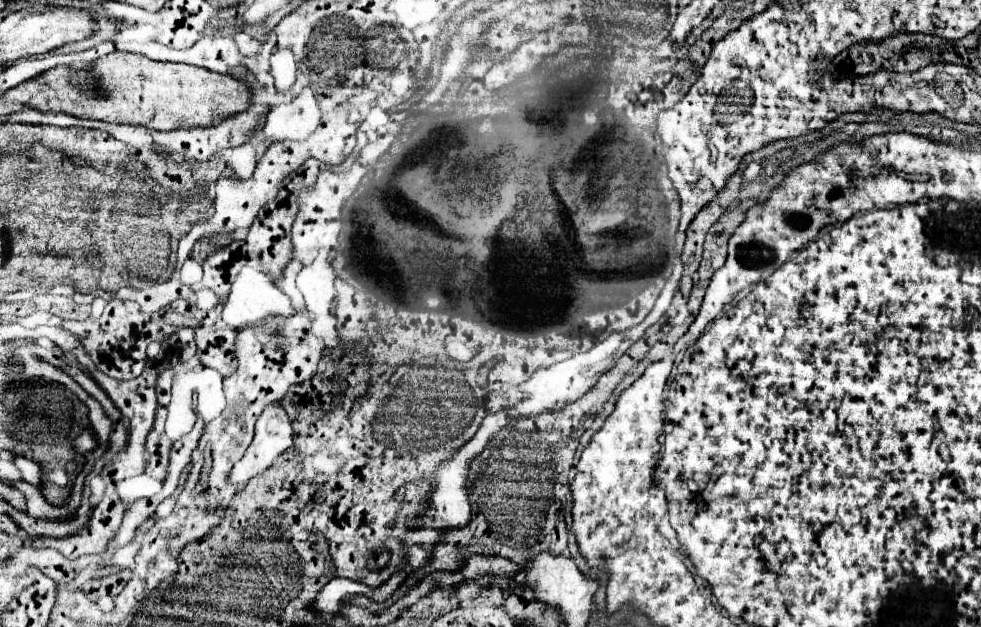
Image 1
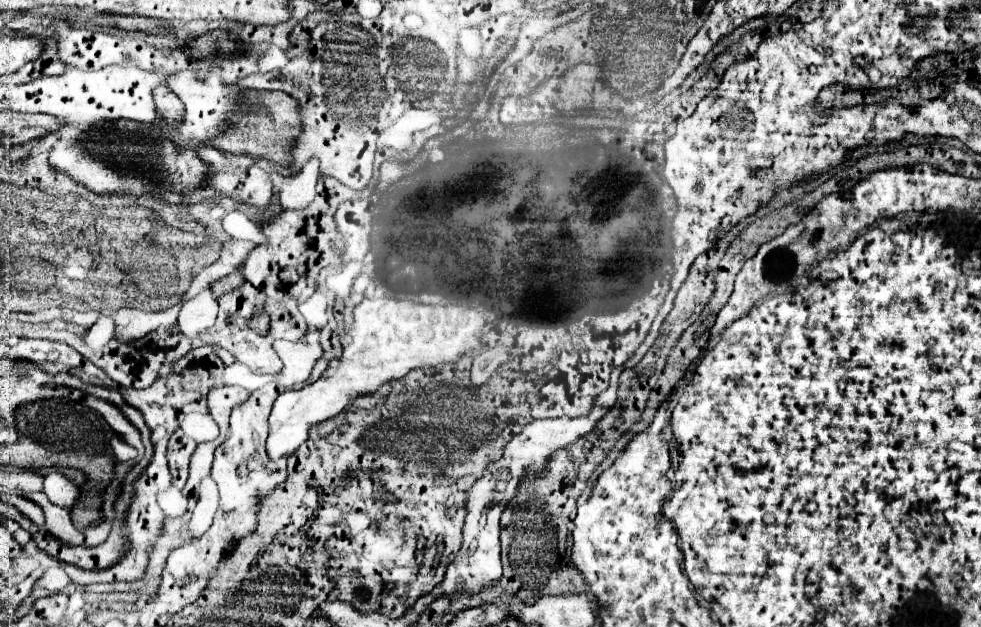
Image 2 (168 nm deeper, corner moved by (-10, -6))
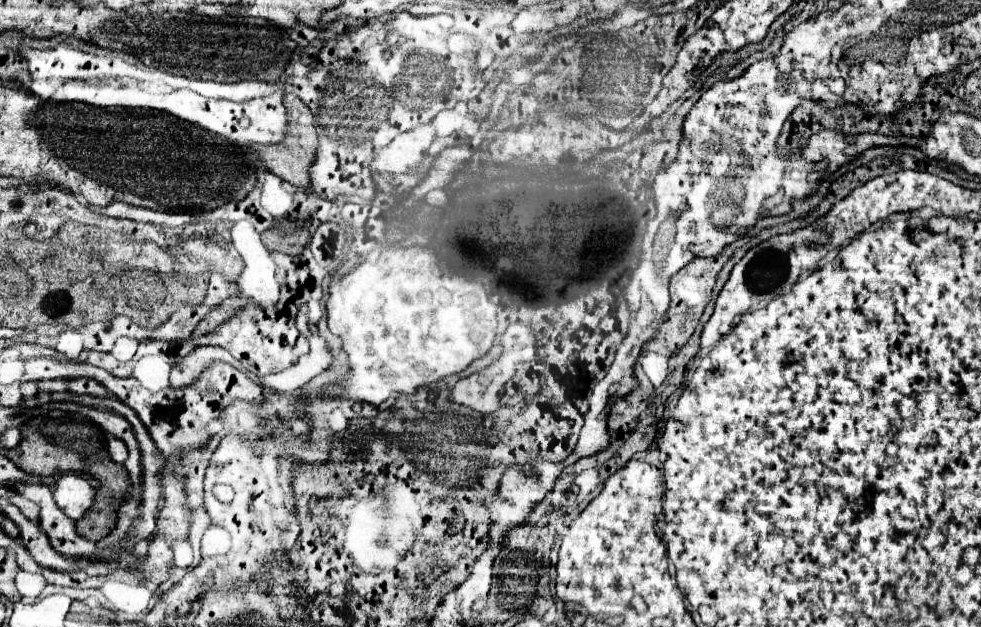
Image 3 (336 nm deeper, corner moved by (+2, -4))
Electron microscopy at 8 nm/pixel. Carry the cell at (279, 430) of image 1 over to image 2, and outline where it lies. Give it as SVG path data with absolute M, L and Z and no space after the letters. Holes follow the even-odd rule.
M372 297L364 299L354 309L354 327L346 331L342 337L342 357L332 361L330 367L322 373L322 377L316 383L310 383L298 391L284 391L270 413L270 435L266 439L266 453L272 461L292 455L298 451L302 443L308 441L308 425L316 425L328 417L338 415L344 411L350 401L358 395L376 391L382 383L404 377L410 369L416 367L434 367L438 363L450 363L456 361L460 355L464 355L470 349L480 349L480 337L484 333L484 319L476 313L476 309L466 307L458 301L442 307L442 305L416 305L408 299L396 299L396 297Z

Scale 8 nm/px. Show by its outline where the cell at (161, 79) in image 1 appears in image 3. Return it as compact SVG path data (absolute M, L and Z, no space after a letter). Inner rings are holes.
M286 93L284 95L284 105L286 105L286 115L288 115L288 135L282 143L278 145L252 145L254 151L258 151L260 159L268 165L268 169L278 175L280 179L296 185L296 187L310 187L310 163L314 161L316 153L318 153L318 135L316 135L316 127L312 123L312 111L308 109L306 103L302 103L296 95Z

